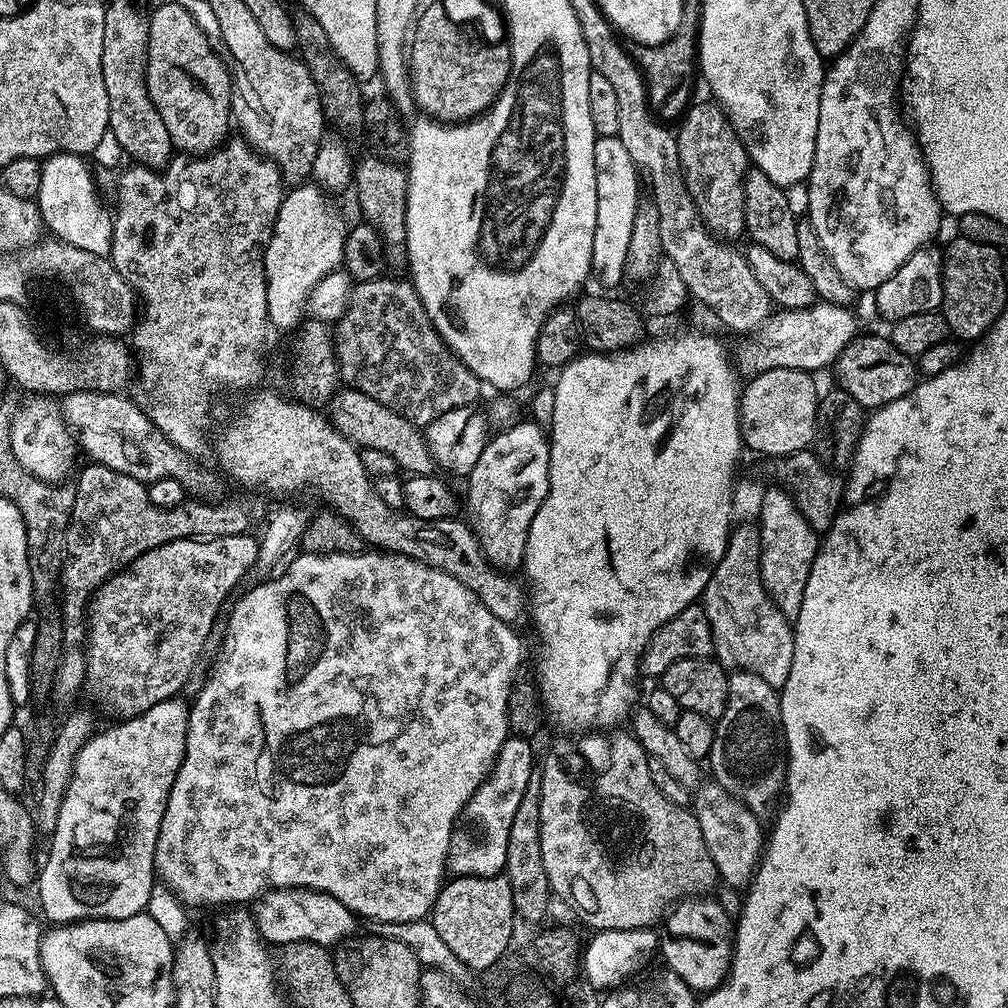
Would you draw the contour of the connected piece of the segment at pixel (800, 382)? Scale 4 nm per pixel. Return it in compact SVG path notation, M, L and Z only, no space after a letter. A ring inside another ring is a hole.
M768 368L757 372L753 380L743 385L740 394L740 439L743 447L760 456L784 456L791 458L794 453L805 451L816 438L816 411L820 396L811 375L797 368Z

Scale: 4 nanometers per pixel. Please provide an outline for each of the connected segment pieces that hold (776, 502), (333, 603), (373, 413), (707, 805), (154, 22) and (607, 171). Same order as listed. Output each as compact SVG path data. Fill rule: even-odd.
M765 487L762 510L758 517L760 529L760 573L770 598L782 610L782 614L794 618L802 610L802 598L806 594L806 578L810 578L810 566L814 566L818 533L800 513L792 493L787 487Z
M368 550L363 554L310 554L304 552L300 556L293 555L287 561L288 569L281 576L252 588L232 608L228 616L228 625L222 628L222 639L218 645L220 653L208 672L208 681L200 688L196 701L191 701L188 710L188 729L184 742L184 757L180 763L178 774L174 778L174 786L168 795L168 801L162 814L162 826L158 830L158 842L156 843L156 875L159 883L179 898L189 909L200 908L203 904L220 904L216 906L244 906L249 902L273 891L273 890L307 890L309 892L325 892L330 898L338 898L342 906L352 911L353 916L368 920L377 920L387 926L399 926L402 924L414 924L423 921L429 915L438 898L441 888L446 883L446 869L448 867L448 851L452 832L456 828L461 813L467 807L472 795L482 786L483 782L492 773L492 767L496 765L496 756L500 747L510 735L508 727L508 699L512 683L516 680L517 672L521 671L520 664L520 640L516 637L516 628L511 624L502 622L482 606L482 602L458 578L450 578L437 568L426 566L417 560L411 560L405 556L395 554L377 554Z
M353 391L352 396L337 395L331 401L330 419L336 425L336 430L346 439L360 448L385 451L394 458L397 469L401 473L414 476L430 476L437 471L438 465L429 450L428 439L425 433L409 419L403 418L397 411L376 402L366 394Z
M715 782L701 783L694 792L694 811L698 826L702 826L702 842L714 858L716 875L725 885L740 890L751 881L756 866L760 862L762 849L766 843L765 833L760 833L760 820L753 809L744 805L734 794Z
M178 2L160 4L148 16L148 51L144 81L158 114L162 114L162 123L166 130L170 130L173 149L184 154L203 154L224 143L229 135L228 120L230 124L232 116L232 75L220 55L210 46L198 22L194 22L190 10L186 10Z
M619 136L597 139L594 146L594 182L598 186L598 222L594 230L592 276L602 287L616 288L626 280L630 234L634 234L634 222L641 211L640 192L642 196L642 177Z

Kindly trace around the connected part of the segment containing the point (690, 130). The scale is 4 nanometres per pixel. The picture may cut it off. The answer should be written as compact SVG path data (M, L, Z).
M715 102L709 104L696 104L684 116L680 124L680 132L675 133L678 146L678 158L686 178L686 186L696 203L696 209L704 219L708 229L720 238L732 238L728 236L744 236L744 179L748 174L750 161L748 152L744 149L744 143L740 135L732 128L731 122L725 116L723 108Z

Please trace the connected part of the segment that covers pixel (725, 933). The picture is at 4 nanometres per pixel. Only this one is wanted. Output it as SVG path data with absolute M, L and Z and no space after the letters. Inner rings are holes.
M696 894L691 898L681 898L676 901L675 904L671 905L667 909L666 915L663 917L662 925L664 924L664 929L659 929L658 932L658 956L662 961L664 959L663 967L669 972L678 974L678 978L682 978L682 982L686 982L686 986L690 986L693 990L693 993L696 994L707 994L712 991L713 988L720 987L721 984L728 977L728 970L732 967L732 945L734 943L734 924L731 919L728 918L725 911L722 910L722 907L718 904L715 898L711 895L700 896L704 894Z

